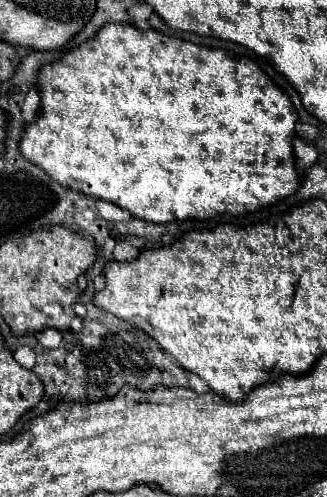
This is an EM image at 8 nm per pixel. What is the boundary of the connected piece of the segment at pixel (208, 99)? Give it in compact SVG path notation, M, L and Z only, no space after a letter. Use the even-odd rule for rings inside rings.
M105 24L93 40L83 42L75 50L67 52L57 62L51 62L39 72L41 86L41 112L33 124L27 126L21 138L21 154L33 164L41 166L53 180L57 180L65 188L83 190L83 194L113 202L125 210L129 210L135 218L165 224L173 220L207 220L215 214L231 214L241 216L247 212L255 212L267 206L277 204L281 198L295 194L301 186L301 178L297 174L297 160L293 154L293 138L295 138L295 122L299 118L295 106L289 96L253 62L249 56L235 56L227 50L199 46L175 36L167 36L159 30L141 30L133 24Z

